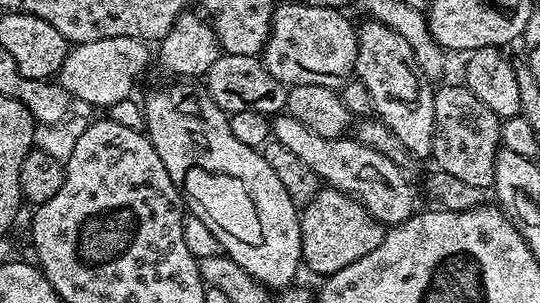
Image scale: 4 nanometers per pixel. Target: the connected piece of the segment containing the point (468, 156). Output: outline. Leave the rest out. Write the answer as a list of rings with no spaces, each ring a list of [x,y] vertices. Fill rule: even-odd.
[[[464,85],[440,87],[434,90],[435,97],[435,137],[433,138],[432,162],[440,170],[459,177],[459,181],[475,189],[492,188],[495,177],[495,161],[501,147],[501,125],[498,119],[471,89]]]

